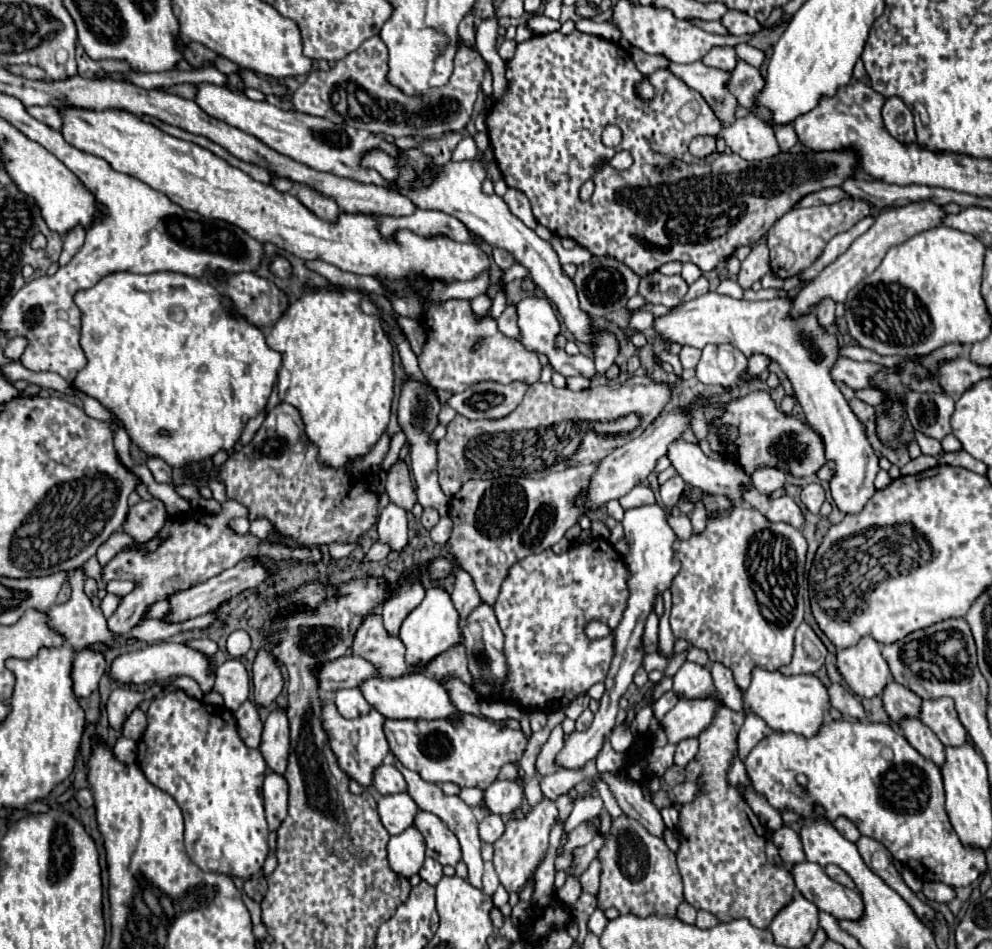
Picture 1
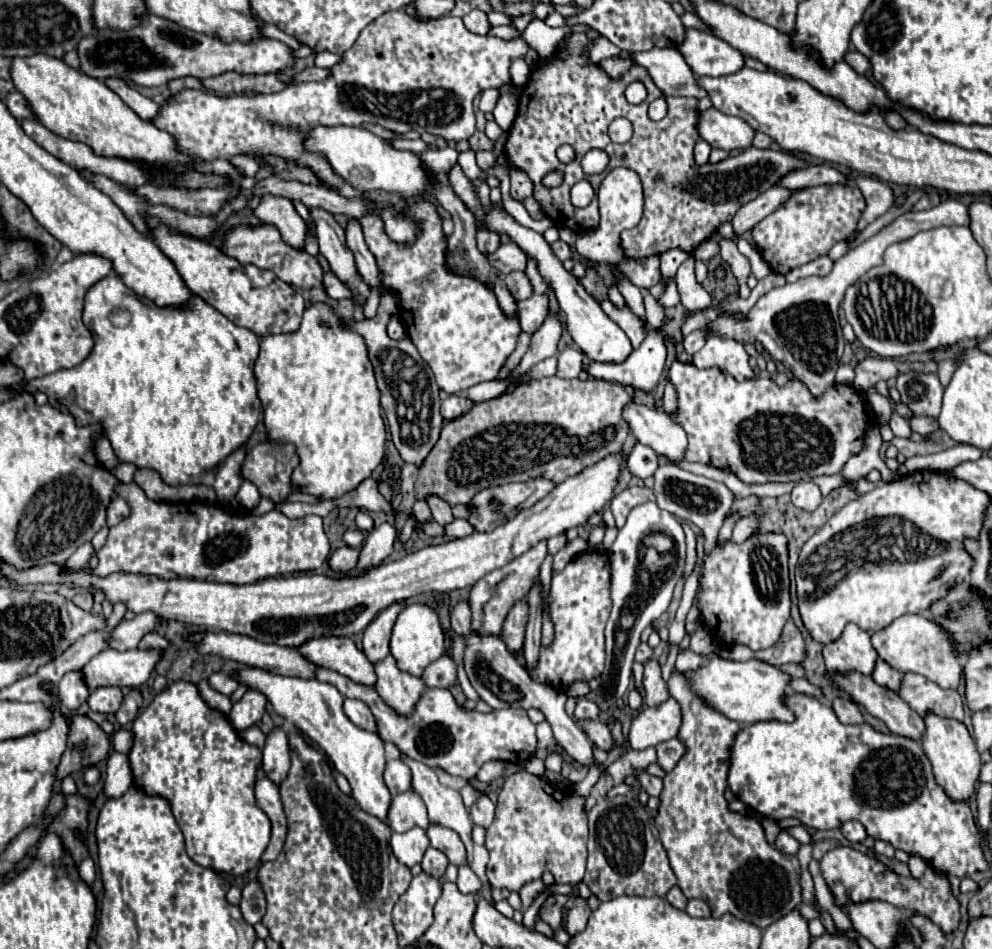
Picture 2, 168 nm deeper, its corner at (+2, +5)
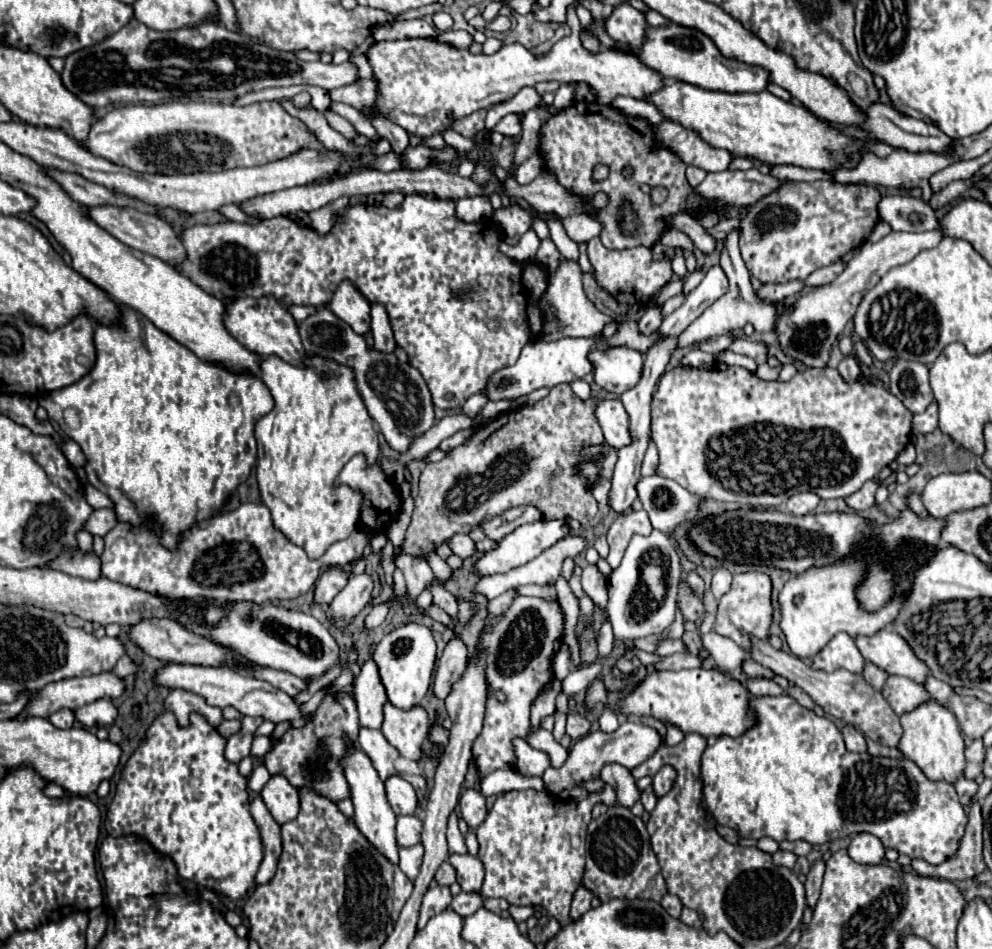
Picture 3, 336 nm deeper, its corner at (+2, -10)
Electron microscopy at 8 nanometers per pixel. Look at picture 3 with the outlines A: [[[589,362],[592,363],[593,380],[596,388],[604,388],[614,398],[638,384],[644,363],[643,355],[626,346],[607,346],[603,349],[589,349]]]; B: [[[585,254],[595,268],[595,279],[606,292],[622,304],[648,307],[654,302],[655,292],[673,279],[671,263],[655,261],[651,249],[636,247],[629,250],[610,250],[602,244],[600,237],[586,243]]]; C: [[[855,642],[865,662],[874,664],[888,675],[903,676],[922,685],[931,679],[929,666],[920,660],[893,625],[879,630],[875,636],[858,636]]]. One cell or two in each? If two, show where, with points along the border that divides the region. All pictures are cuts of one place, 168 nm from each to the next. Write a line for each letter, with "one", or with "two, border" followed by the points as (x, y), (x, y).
A: one
B: one
C: one

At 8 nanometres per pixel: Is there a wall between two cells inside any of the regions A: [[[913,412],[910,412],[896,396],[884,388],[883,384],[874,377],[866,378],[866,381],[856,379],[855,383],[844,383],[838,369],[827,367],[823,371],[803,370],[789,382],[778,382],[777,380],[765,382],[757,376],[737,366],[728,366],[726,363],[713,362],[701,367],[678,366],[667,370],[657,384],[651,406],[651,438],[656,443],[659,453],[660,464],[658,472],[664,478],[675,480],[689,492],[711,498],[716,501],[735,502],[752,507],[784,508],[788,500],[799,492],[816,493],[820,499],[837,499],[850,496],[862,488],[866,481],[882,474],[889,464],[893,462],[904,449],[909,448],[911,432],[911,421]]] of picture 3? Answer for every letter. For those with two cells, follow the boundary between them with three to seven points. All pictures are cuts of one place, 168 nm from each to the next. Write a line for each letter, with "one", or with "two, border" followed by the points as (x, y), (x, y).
A: one

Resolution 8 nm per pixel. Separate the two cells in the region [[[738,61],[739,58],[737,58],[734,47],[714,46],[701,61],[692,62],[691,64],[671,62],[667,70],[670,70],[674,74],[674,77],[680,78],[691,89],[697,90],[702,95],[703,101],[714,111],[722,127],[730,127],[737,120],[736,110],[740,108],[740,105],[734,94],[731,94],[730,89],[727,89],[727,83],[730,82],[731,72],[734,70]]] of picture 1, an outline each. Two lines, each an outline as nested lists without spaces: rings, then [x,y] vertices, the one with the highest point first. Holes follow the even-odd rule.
[[[714,46],[701,60],[706,66],[719,68],[726,72],[732,72],[738,61],[739,58],[732,46]]]
[[[701,61],[691,64],[671,62],[667,70],[702,95],[703,101],[714,111],[722,127],[735,124],[736,110],[740,108],[740,105],[730,89],[727,89],[731,72],[711,68]]]

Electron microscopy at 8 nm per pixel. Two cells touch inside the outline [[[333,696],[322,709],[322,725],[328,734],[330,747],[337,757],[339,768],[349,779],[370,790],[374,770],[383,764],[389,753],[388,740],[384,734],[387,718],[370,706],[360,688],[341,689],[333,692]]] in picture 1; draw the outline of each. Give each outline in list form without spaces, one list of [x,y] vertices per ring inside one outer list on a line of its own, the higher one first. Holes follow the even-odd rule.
[[[360,688],[341,689],[333,692],[331,701],[343,718],[353,719],[365,716],[372,706],[364,698]]]
[[[327,701],[322,709],[322,725],[329,737],[330,747],[337,757],[337,764],[350,780],[359,782],[359,785],[371,789],[373,772],[381,766],[386,754],[389,753],[388,740],[384,734],[386,717],[378,710],[371,708],[368,714],[359,718],[346,719],[338,713],[332,701]]]

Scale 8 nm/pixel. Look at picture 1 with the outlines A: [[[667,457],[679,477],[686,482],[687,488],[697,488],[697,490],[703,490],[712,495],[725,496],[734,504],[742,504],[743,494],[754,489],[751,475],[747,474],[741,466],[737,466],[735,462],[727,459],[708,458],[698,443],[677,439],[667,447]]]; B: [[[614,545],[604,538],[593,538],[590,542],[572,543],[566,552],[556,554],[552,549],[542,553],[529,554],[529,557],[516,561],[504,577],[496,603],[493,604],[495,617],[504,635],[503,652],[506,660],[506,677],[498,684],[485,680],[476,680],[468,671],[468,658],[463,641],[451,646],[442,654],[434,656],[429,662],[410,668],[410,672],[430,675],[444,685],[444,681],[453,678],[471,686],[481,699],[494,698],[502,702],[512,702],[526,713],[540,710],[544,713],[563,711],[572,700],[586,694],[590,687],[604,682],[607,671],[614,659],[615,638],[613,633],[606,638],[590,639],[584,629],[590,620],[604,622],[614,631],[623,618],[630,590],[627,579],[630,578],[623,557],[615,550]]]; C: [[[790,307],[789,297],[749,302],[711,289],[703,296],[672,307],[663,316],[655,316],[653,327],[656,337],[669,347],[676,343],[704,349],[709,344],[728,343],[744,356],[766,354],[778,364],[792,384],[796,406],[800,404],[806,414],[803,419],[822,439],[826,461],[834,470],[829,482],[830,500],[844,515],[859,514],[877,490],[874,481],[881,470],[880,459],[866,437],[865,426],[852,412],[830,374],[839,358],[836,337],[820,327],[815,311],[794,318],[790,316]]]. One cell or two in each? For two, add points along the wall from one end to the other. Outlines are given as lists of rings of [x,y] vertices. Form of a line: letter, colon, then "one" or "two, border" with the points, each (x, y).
A: one
B: one
C: one

